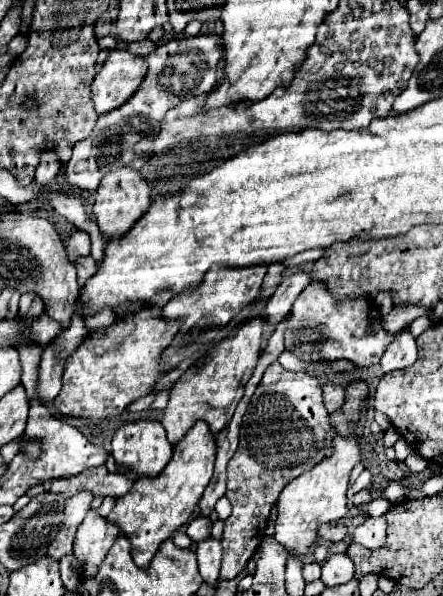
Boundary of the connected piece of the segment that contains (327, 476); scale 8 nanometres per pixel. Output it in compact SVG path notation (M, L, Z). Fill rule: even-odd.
M340 437L332 439L334 455L318 463L310 473L302 473L294 481L290 481L276 501L278 519L276 519L276 533L274 539L294 557L304 557L312 545L318 541L318 527L328 521L342 519L346 515L346 489L350 483L352 469L360 463L362 455L356 443L356 437Z

